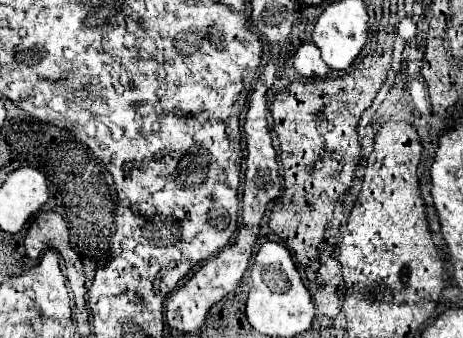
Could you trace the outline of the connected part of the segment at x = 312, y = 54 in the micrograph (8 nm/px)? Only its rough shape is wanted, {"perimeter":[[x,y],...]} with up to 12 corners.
{"perimeter":[[313,42],[299,46],[293,66],[309,78],[325,78],[331,68]]}

